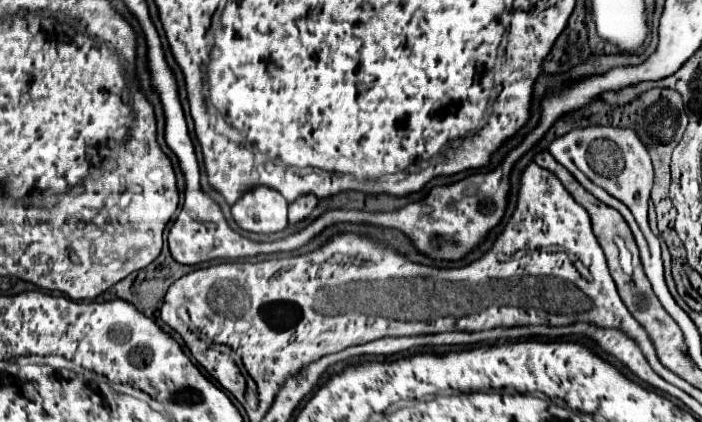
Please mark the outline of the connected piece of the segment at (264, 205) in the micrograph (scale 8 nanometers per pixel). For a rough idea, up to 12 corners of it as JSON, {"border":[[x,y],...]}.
{"border":[[255,188],[231,210],[241,230],[287,228],[287,202]]}

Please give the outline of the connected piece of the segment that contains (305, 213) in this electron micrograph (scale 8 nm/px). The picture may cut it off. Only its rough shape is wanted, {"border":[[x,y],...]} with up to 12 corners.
{"border":[[301,196],[289,206],[289,224],[307,220],[317,206],[315,196]]}

